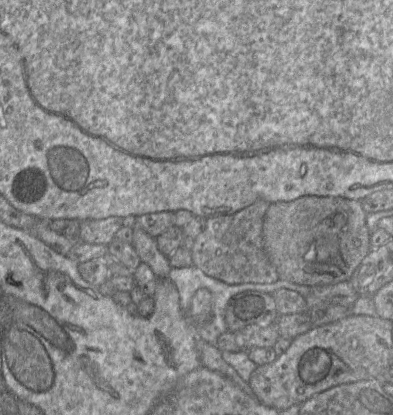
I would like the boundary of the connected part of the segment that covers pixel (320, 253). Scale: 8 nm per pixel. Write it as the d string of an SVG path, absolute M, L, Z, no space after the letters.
M307 195L293 201L273 202L263 222L263 247L279 274L279 280L310 287L335 285L350 280L371 251L370 236L367 212L362 203L342 197Z

